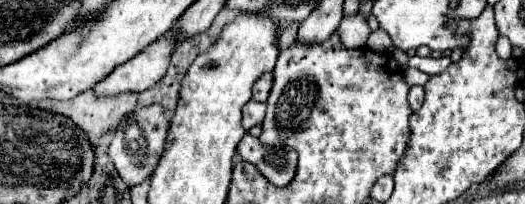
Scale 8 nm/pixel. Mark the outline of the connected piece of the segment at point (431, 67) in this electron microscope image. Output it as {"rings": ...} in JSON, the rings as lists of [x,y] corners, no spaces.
{"rings":[[[413,56],[413,58],[409,58],[409,64],[413,68],[419,68],[419,70],[423,70],[423,72],[433,76],[433,74],[441,74],[451,64],[451,60],[449,60],[449,56],[441,56],[441,58],[419,58],[419,56]]]}

